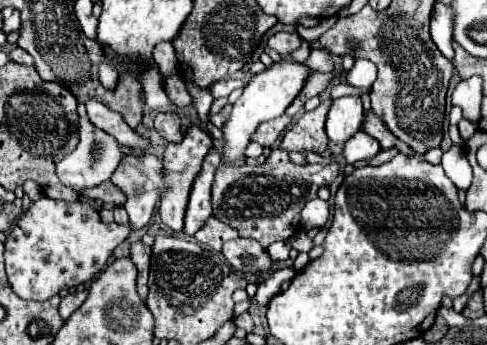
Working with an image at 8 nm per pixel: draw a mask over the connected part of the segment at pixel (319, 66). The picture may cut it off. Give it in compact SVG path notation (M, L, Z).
M315 48L311 52L311 56L307 58L305 62L307 68L315 70L315 72L331 72L333 70L333 58L327 50L321 50L321 48Z

